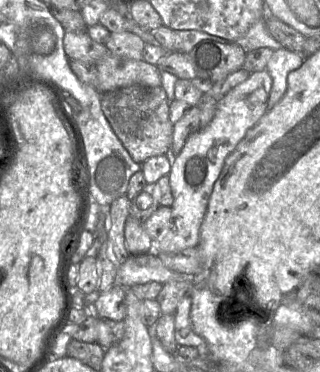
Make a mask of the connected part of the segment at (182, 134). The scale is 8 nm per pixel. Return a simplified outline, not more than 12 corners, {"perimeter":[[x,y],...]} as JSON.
{"perimeter":[[204,94],[200,102],[173,125],[171,159],[187,138],[213,119],[218,101]]}

